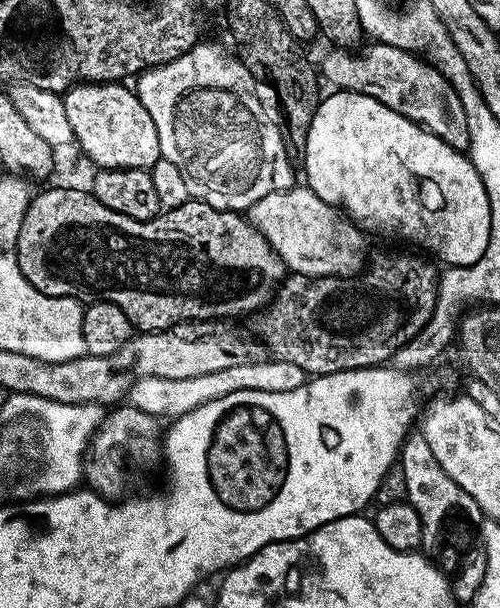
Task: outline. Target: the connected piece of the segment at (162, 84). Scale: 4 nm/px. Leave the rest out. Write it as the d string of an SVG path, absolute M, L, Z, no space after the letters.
M199 44L163 66L151 66L137 75L136 93L144 108L148 108L152 124L156 124L162 158L180 168L190 198L217 210L246 212L264 196L277 190L289 190L296 178L290 167L292 154L283 127L254 91L255 75L229 49L226 50Z

